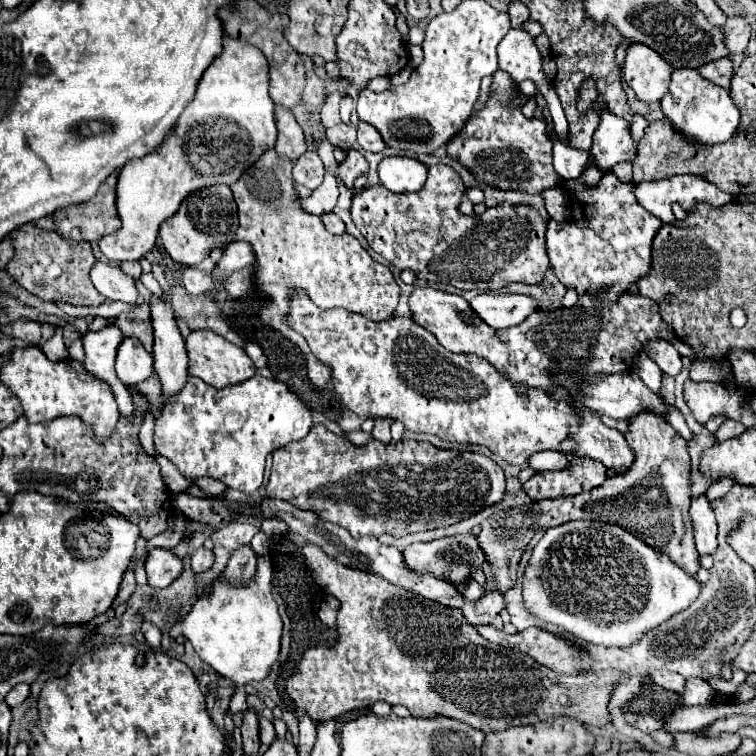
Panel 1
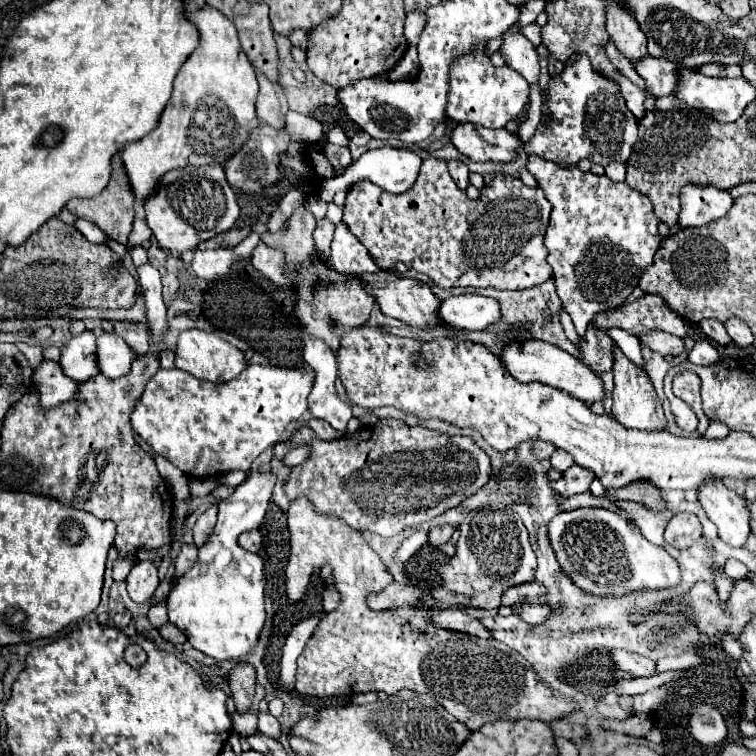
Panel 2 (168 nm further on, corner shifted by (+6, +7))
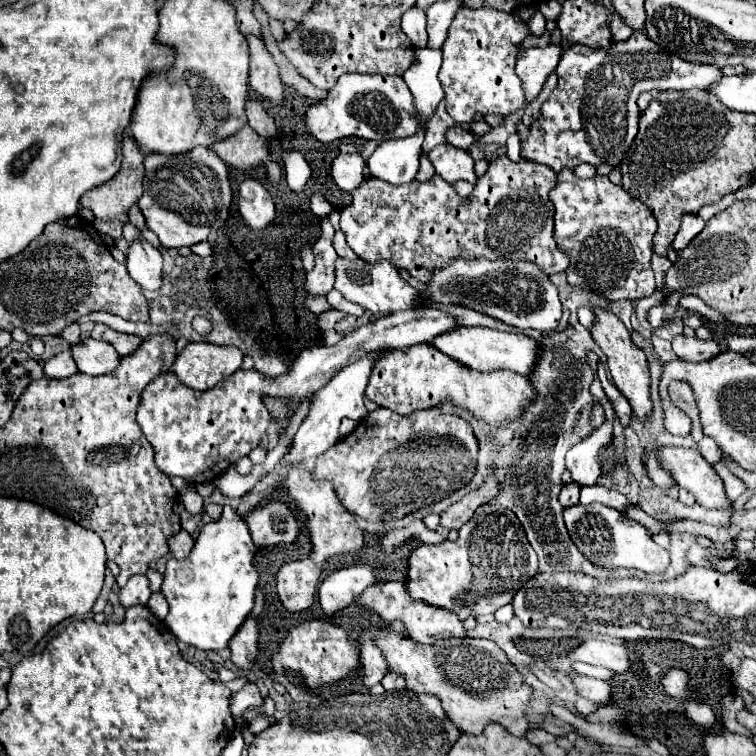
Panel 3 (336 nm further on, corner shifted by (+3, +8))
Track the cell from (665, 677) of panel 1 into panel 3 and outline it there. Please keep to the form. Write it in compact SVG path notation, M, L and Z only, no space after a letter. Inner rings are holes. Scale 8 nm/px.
M585 640L581 646L575 648L575 652L571 652L569 658L581 660L587 664L595 664L595 666L603 666L603 668L615 670L619 674L623 674L631 668L631 658L627 654L627 648L623 644L615 644L615 642Z

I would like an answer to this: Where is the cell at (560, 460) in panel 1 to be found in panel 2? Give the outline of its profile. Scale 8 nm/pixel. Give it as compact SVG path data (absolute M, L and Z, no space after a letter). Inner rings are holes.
M556 451L554 455L552 455L552 467L554 469L560 469L560 471L566 471L566 469L570 469L574 465L574 461L572 461L572 457L568 457L568 453L564 453L564 451Z

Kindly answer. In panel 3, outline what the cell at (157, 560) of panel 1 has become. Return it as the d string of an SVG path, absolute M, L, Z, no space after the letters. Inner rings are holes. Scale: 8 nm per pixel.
M139 574L139 576L131 576L131 580L125 584L125 588L121 588L119 600L125 608L133 606L133 604L147 604L151 596L151 588L149 588L149 578Z

